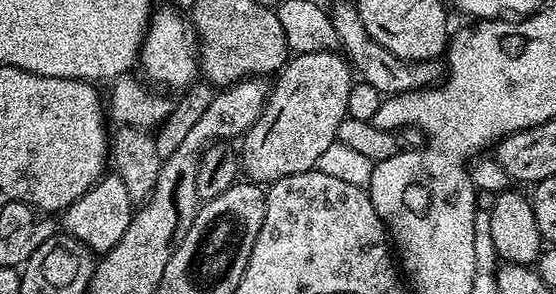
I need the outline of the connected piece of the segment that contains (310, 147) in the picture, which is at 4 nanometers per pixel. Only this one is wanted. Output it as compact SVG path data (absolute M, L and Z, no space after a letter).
M337 50L294 55L277 72L260 117L241 136L241 170L259 185L315 170L320 155L335 143L340 123L347 117L350 75L349 62Z

